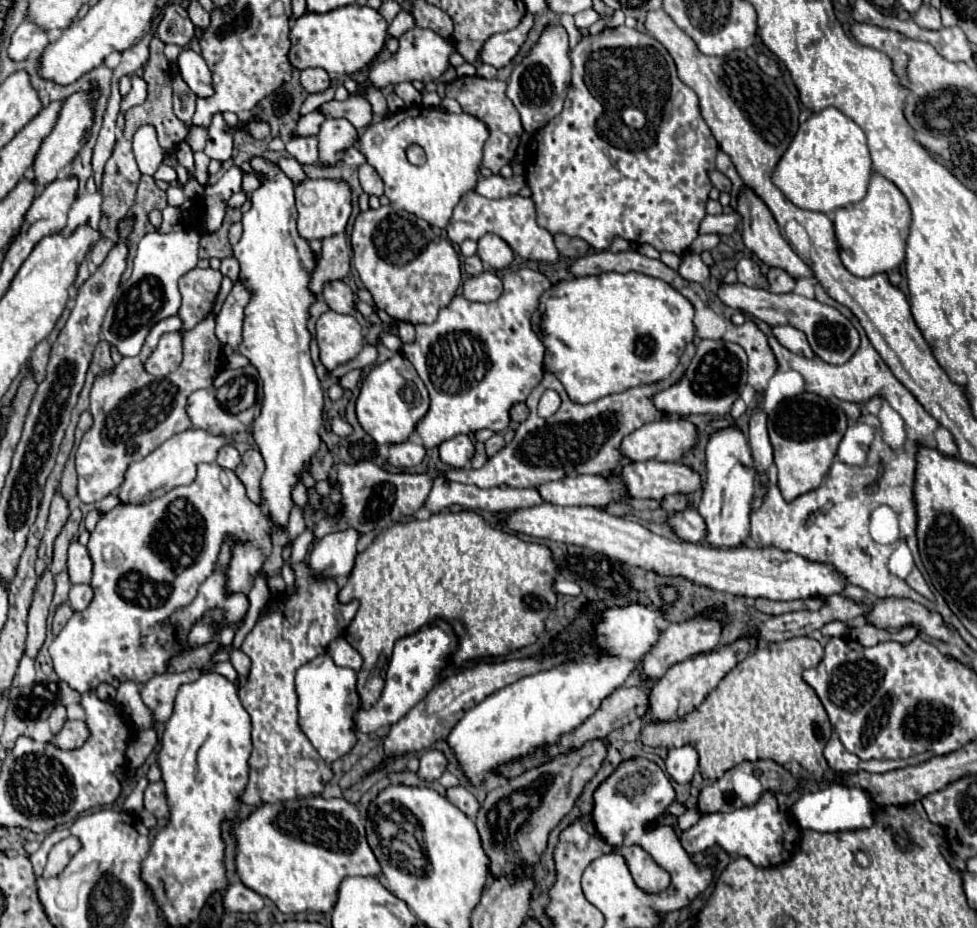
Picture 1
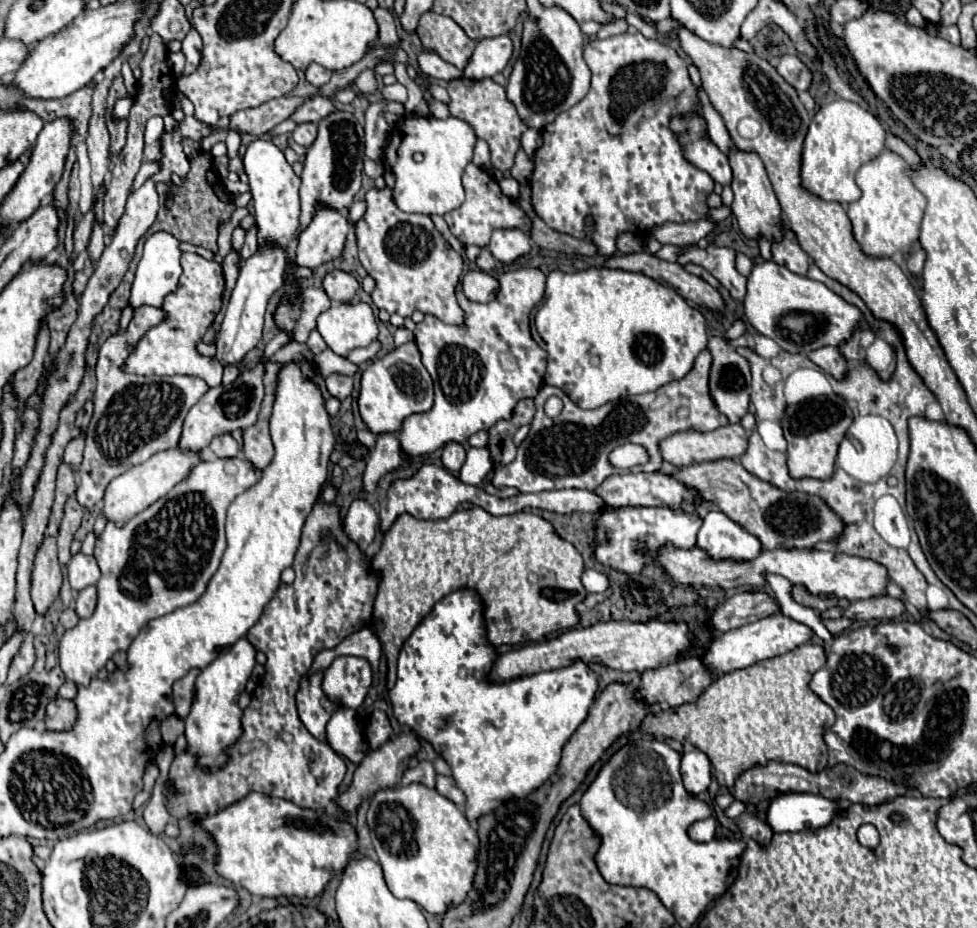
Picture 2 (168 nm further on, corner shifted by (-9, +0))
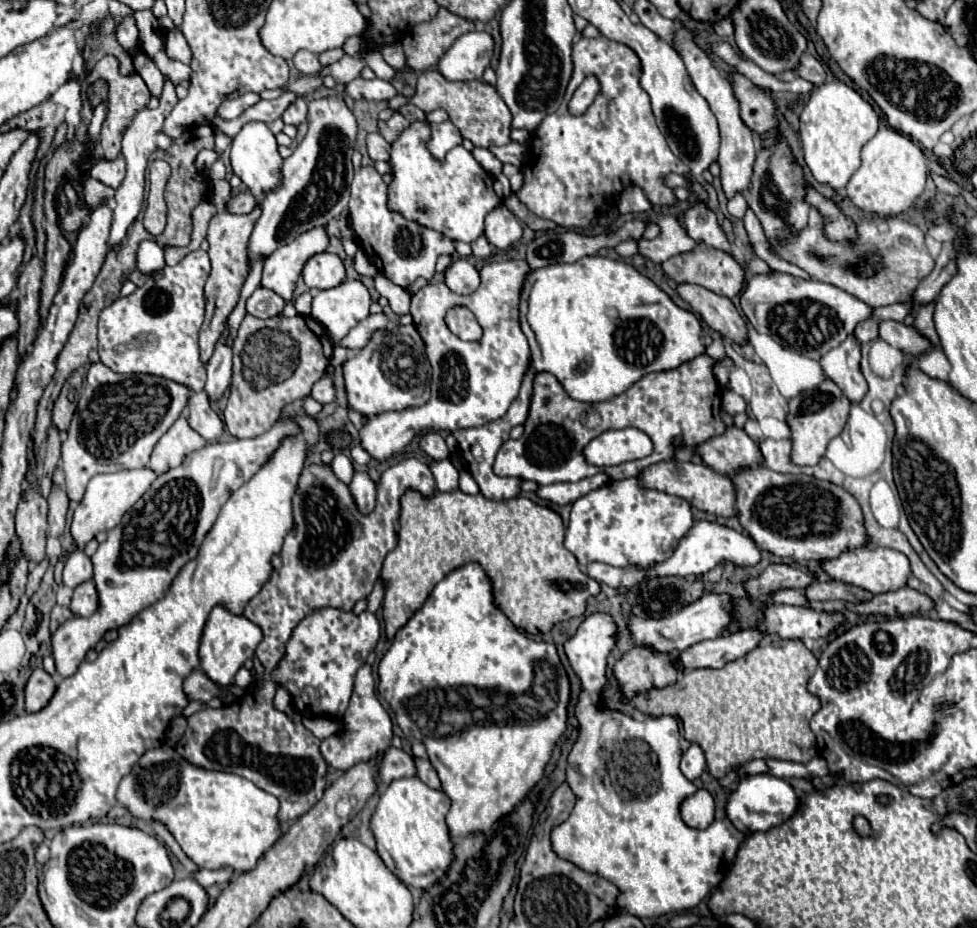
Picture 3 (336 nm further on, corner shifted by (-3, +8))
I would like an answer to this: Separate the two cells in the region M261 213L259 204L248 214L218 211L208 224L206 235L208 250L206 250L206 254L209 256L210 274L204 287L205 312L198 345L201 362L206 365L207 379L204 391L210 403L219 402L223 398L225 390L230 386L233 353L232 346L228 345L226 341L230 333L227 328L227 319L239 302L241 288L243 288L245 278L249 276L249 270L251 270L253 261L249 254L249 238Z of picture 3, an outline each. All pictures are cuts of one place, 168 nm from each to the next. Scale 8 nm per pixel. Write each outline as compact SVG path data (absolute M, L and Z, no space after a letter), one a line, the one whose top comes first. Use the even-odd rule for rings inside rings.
M260 205L256 206L248 214L233 214L226 211L218 211L212 216L208 224L206 239L208 250L206 254L210 261L209 279L206 279L204 287L205 312L203 325L200 328L198 345L200 347L200 359L203 365L207 365L211 355L215 351L217 341L221 339L227 328L227 319L233 308L239 302L241 288L245 284L245 278L249 276L252 259L249 254L249 238L257 219L261 216Z
M226 328L221 339L217 341L215 351L206 365L207 379L204 391L210 403L219 402L223 398L225 390L230 386L233 353L232 346L228 345L226 341L229 333L229 329Z

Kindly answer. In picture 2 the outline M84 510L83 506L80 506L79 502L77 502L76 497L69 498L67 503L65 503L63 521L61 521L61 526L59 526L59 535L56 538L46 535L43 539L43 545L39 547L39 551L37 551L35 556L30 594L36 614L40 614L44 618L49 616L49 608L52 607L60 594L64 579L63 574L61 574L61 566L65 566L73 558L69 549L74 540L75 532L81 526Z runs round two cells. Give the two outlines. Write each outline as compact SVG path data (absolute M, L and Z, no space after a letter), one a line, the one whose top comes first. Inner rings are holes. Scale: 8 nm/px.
M76 497L69 498L65 503L63 521L59 526L59 535L56 537L60 566L65 566L73 558L69 549L74 540L75 532L81 526L84 510L83 506L80 506L77 502Z
M46 535L35 556L30 592L36 614L44 618L60 594L64 579L61 568L56 538Z

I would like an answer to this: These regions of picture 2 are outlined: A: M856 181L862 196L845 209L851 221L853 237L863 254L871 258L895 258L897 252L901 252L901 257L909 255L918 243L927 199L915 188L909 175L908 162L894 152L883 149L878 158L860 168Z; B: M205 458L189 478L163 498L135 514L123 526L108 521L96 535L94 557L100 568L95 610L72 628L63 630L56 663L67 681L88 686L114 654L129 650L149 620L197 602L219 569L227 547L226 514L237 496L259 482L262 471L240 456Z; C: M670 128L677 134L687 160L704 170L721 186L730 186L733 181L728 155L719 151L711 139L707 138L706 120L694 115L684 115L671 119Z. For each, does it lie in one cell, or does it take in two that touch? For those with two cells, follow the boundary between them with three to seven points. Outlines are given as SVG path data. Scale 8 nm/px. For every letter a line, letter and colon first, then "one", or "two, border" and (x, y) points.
A: one
B: one
C: one

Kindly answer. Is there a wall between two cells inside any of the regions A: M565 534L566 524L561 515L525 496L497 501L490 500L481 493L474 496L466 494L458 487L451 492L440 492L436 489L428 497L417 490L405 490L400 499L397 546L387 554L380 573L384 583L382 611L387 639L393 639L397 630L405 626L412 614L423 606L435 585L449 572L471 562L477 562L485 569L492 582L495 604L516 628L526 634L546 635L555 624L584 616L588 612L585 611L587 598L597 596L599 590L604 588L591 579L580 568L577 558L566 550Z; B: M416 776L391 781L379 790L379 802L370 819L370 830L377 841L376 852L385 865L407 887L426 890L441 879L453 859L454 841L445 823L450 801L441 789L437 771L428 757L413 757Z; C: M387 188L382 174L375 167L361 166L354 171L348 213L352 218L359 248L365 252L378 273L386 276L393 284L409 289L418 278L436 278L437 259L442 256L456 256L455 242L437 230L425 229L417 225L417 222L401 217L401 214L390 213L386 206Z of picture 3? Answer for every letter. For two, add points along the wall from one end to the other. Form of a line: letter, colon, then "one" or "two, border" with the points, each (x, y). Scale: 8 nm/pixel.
A: one
B: two, border (416, 774), (430, 787), (439, 789)
C: one

